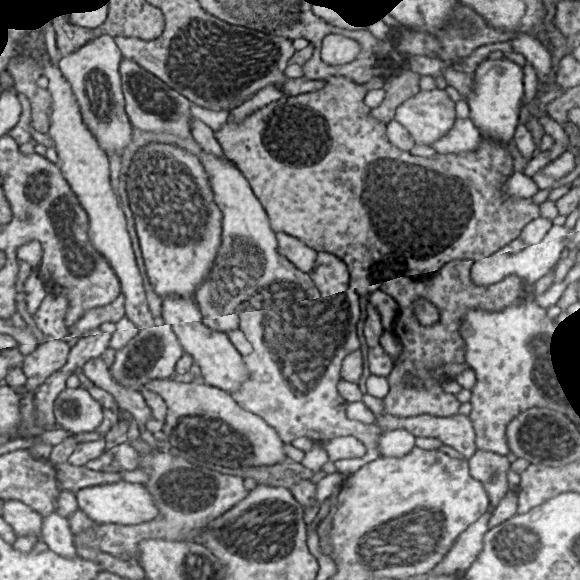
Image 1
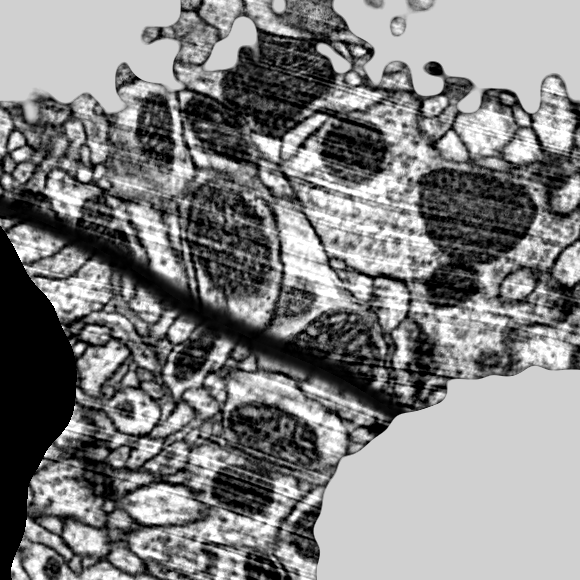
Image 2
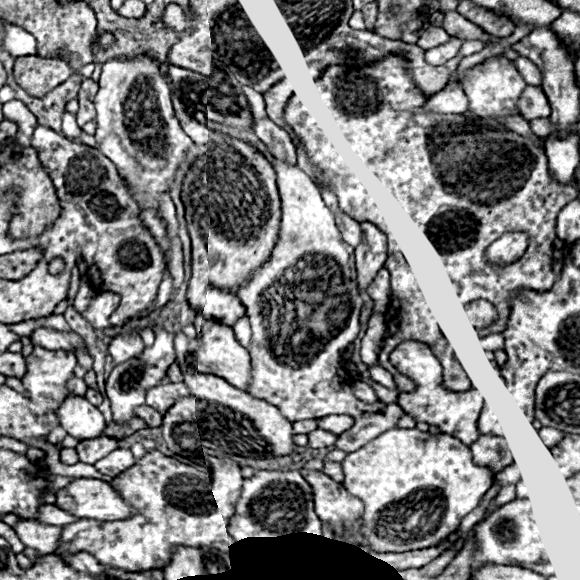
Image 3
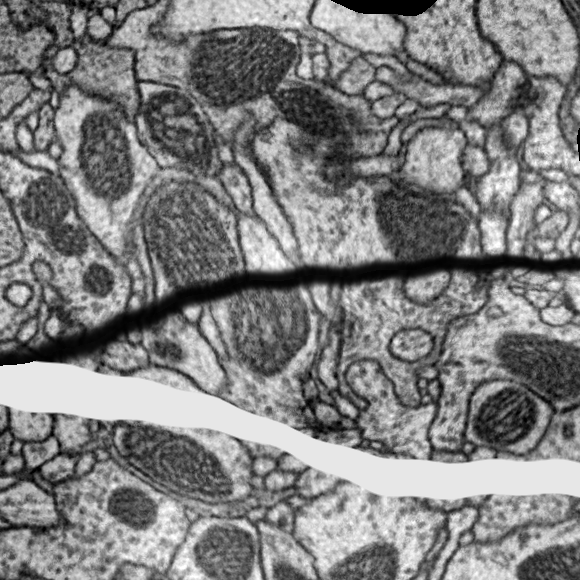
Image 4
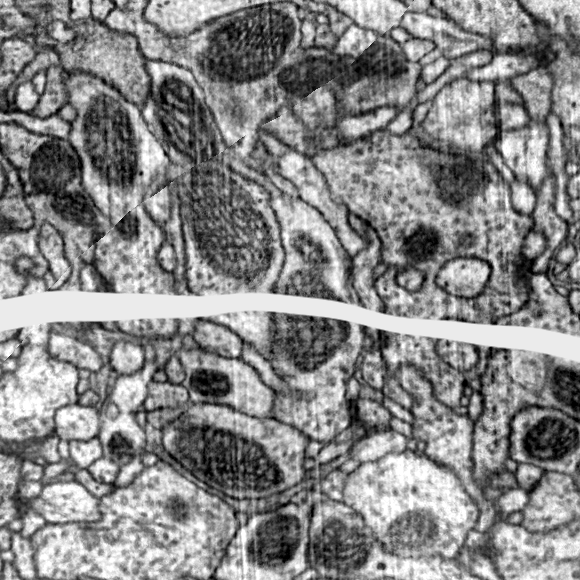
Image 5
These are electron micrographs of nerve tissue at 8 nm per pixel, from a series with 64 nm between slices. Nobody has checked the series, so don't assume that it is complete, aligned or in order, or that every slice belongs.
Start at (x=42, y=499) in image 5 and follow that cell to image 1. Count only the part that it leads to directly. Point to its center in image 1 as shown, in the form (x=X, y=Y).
(x=119, y=503)

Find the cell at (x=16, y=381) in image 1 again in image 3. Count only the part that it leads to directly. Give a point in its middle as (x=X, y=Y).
(x=11, y=365)

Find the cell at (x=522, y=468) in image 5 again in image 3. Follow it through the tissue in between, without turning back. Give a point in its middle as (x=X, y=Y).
(x=550, y=436)

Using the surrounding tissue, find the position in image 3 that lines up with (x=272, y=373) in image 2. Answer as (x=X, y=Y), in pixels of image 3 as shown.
(x=204, y=371)

